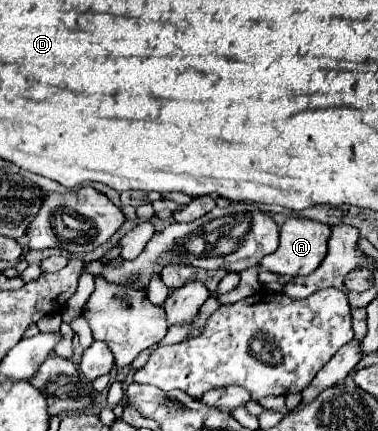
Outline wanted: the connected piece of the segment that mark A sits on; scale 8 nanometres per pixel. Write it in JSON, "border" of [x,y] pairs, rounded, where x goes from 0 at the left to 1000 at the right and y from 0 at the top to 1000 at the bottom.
{"border":[[[759,508],[749,517],[749,527],[738,531],[738,573],[728,587],[706,592],[706,601],[696,601],[690,619],[717,629],[717,633],[738,633],[738,638],[765,638],[765,643],[786,643],[786,638],[823,638],[844,615],[849,601],[865,587],[865,559],[876,550],[876,527],[844,513],[823,513],[823,508]]]}

